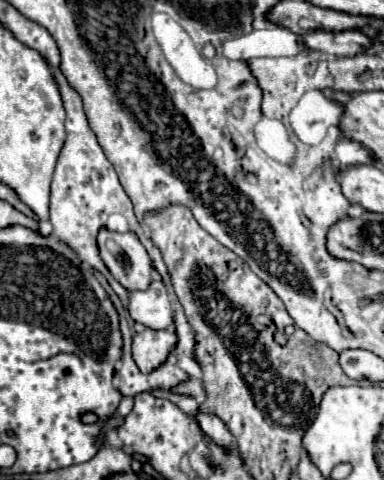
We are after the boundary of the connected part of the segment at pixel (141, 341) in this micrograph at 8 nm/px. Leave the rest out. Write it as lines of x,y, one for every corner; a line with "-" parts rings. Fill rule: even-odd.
142,330
134,334
132,340
132,356
134,362
140,366
140,370
148,372
160,366
164,358
170,354
170,350
176,344
176,334
170,330

